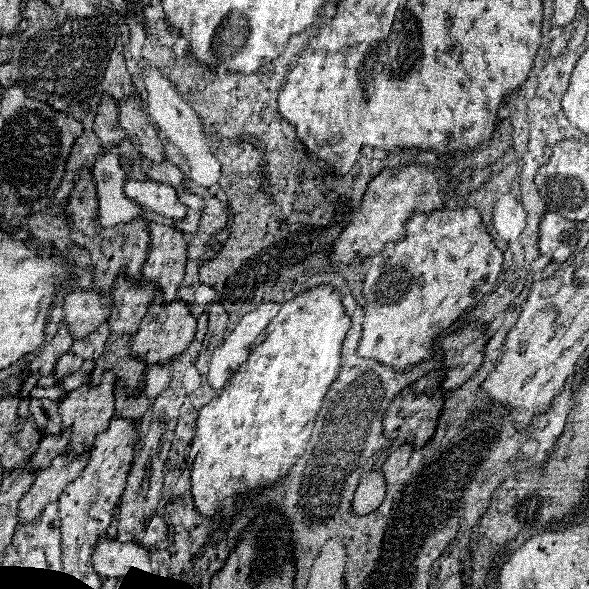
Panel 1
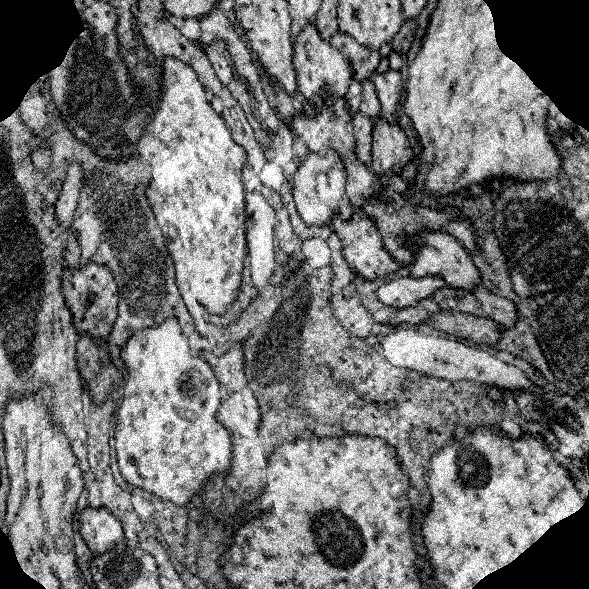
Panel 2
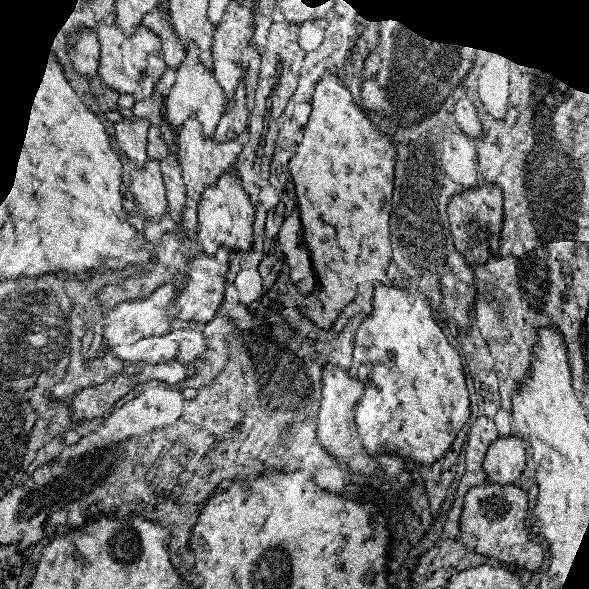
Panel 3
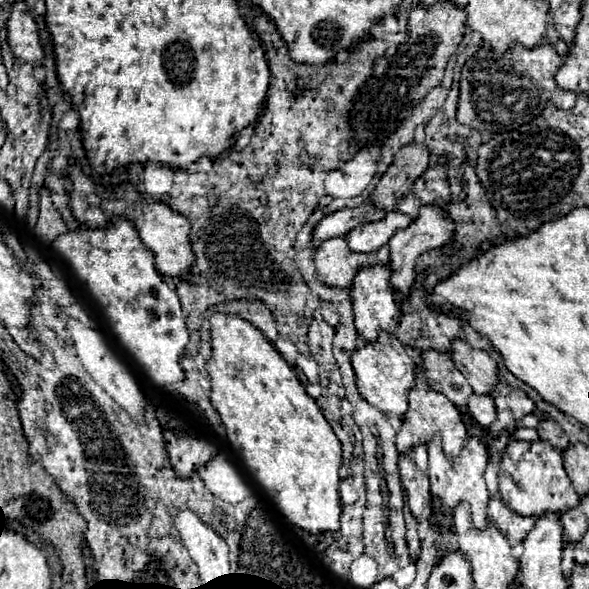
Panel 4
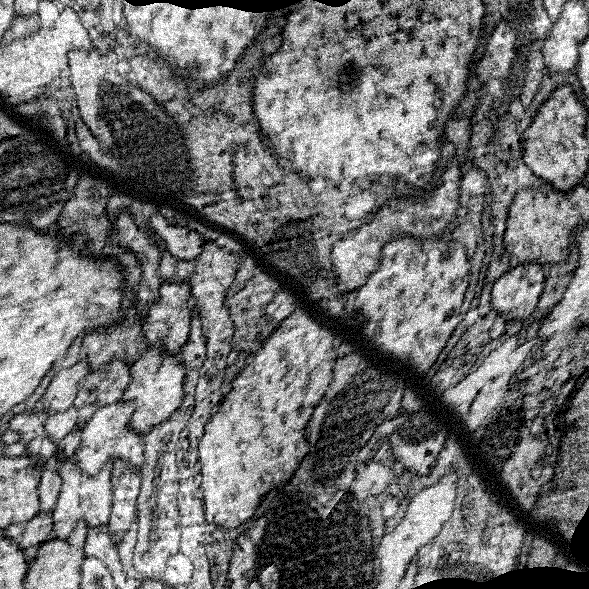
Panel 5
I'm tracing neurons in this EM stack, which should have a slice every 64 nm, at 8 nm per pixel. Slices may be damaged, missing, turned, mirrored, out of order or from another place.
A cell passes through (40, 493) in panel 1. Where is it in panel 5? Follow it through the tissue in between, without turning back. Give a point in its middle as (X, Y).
(52, 585)

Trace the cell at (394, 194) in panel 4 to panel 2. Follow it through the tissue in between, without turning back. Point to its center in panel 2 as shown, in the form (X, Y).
(482, 330)

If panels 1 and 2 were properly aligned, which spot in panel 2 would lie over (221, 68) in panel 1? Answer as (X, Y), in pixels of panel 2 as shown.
(456, 428)

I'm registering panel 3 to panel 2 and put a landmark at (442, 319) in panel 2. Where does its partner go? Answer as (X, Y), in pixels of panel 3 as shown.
(115, 386)

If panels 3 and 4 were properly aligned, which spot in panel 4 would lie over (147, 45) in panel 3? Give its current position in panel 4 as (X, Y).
(518, 497)

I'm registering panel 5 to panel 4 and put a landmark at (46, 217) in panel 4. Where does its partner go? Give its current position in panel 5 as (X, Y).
(471, 227)

